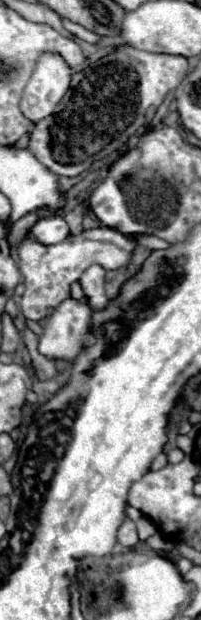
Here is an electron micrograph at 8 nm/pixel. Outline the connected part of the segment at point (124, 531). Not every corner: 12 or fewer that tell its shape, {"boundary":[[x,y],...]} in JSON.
{"boundary":[[125,519],[117,541],[131,549],[139,543],[135,523]]}

